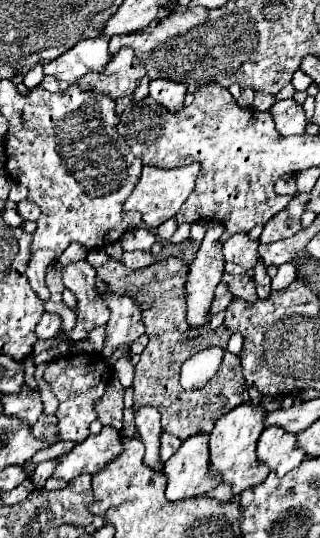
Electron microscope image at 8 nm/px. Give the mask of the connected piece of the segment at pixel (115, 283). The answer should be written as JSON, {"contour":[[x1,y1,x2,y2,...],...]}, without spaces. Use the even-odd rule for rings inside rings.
{"contour":[[92,250,86,260,92,266,96,266,96,272,98,272,98,276,100,276,100,280,104,284,108,284,116,294,132,294,132,298,136,300,136,304,142,310,142,322,146,324,146,334,150,338,150,344,146,346,146,350,140,356,140,362,136,364,136,376,134,376,134,384,132,384,134,386,134,410,138,410,142,406,158,408,160,414,162,414,164,432,168,432,172,436,178,436,180,440,186,440,186,438,190,438,194,434,202,434,202,432,210,434,214,424,216,424,216,420,220,416,228,414,230,410,240,406,244,400,248,400,248,386,246,386,246,380,242,376,240,358,226,350,226,344,228,344,228,338,232,336,232,330,228,330,226,326,208,328,208,322,210,322,210,314,208,314,208,320,204,324,202,334,196,336,196,346,192,346,192,338,186,336,186,332,188,332,188,322,186,322,186,284,188,284,188,272,190,272,190,264,188,262,184,262,180,258,166,258,166,260,158,260,156,264,152,264,152,266,144,268,144,270,130,270,122,262,112,260,104,250],[208,346,224,348,222,366,218,368,216,376,212,380,208,380,202,388,198,388,198,390,182,390,182,386,178,382,180,366,190,356,194,356,196,352,200,352,202,348,208,348]]}

